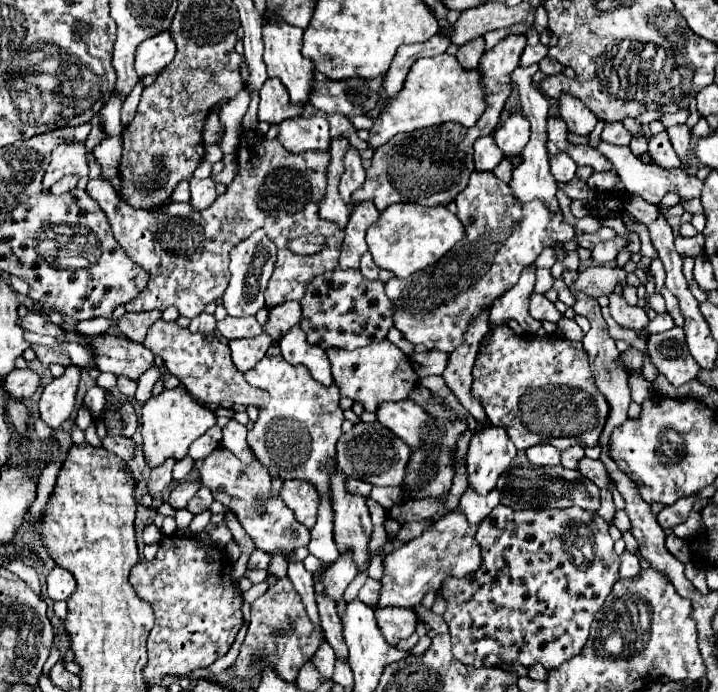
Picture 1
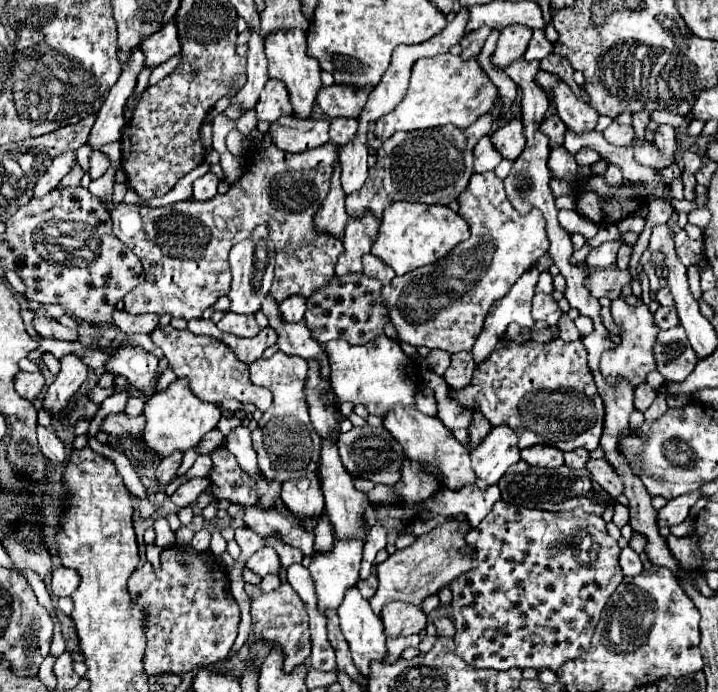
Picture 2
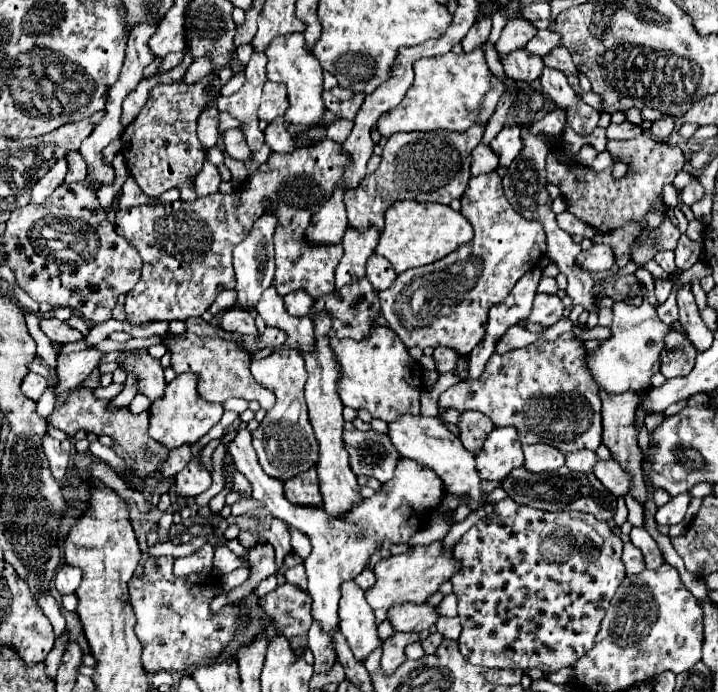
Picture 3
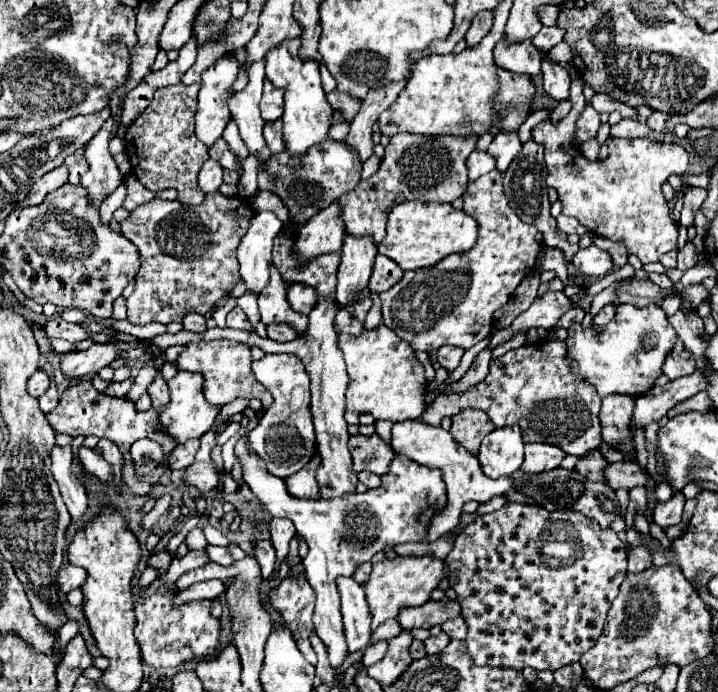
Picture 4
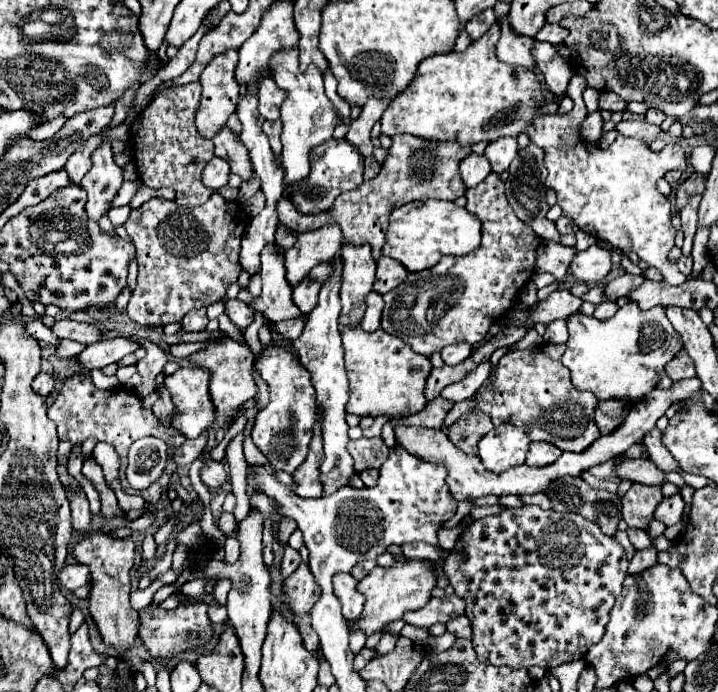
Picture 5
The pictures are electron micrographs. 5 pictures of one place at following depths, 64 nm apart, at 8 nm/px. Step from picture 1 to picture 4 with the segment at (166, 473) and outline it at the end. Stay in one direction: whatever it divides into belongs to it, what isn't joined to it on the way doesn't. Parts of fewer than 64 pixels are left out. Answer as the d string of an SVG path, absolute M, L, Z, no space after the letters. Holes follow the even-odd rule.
M190 440L190 442L178 444L178 446L174 448L174 452L170 454L170 458L168 458L168 466L170 466L172 470L190 466L190 462L194 462L194 454L198 452L198 446L200 446L200 440Z

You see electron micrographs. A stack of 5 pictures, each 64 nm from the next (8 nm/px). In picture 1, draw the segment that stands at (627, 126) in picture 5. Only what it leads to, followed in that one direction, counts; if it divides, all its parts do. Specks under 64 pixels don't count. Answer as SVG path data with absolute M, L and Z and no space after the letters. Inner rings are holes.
M608 122L606 128L602 130L602 140L608 144L622 144L628 146L632 140L632 134L624 128L622 122Z

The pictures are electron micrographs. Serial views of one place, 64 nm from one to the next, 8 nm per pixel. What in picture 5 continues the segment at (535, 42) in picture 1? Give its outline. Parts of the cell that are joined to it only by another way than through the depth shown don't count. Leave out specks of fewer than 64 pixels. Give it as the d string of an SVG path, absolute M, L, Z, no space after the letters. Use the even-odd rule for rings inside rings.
M544 24L542 30L536 34L536 40L542 40L542 42L550 42L554 46L562 44L564 38L568 36L568 30L558 26L558 24Z

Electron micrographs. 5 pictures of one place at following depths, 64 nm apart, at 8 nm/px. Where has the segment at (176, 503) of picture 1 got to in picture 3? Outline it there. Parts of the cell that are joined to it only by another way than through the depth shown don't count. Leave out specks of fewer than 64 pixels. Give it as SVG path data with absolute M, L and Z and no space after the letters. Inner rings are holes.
M196 454L196 458L192 458L192 462L176 476L174 490L176 490L178 496L194 498L194 496L206 492L212 486L212 476L200 464L200 458L202 458L202 454Z

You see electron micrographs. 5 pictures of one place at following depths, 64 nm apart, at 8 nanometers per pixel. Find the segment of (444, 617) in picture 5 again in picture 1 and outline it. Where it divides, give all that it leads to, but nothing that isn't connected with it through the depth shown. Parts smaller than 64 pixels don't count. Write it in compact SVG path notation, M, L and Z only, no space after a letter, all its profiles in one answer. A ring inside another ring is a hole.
M386 606L374 610L378 626L382 636L388 644L396 644L402 638L408 638L416 632L416 626L420 622L418 614L412 608L398 608L398 606Z

